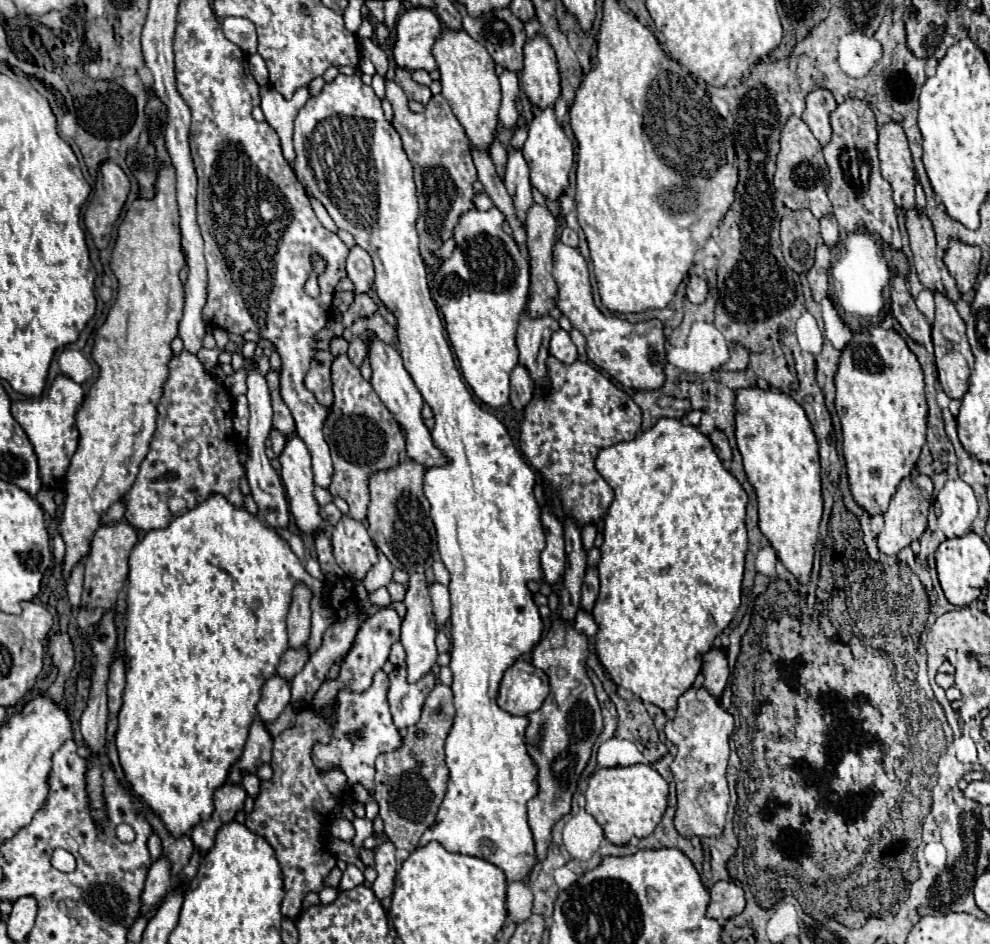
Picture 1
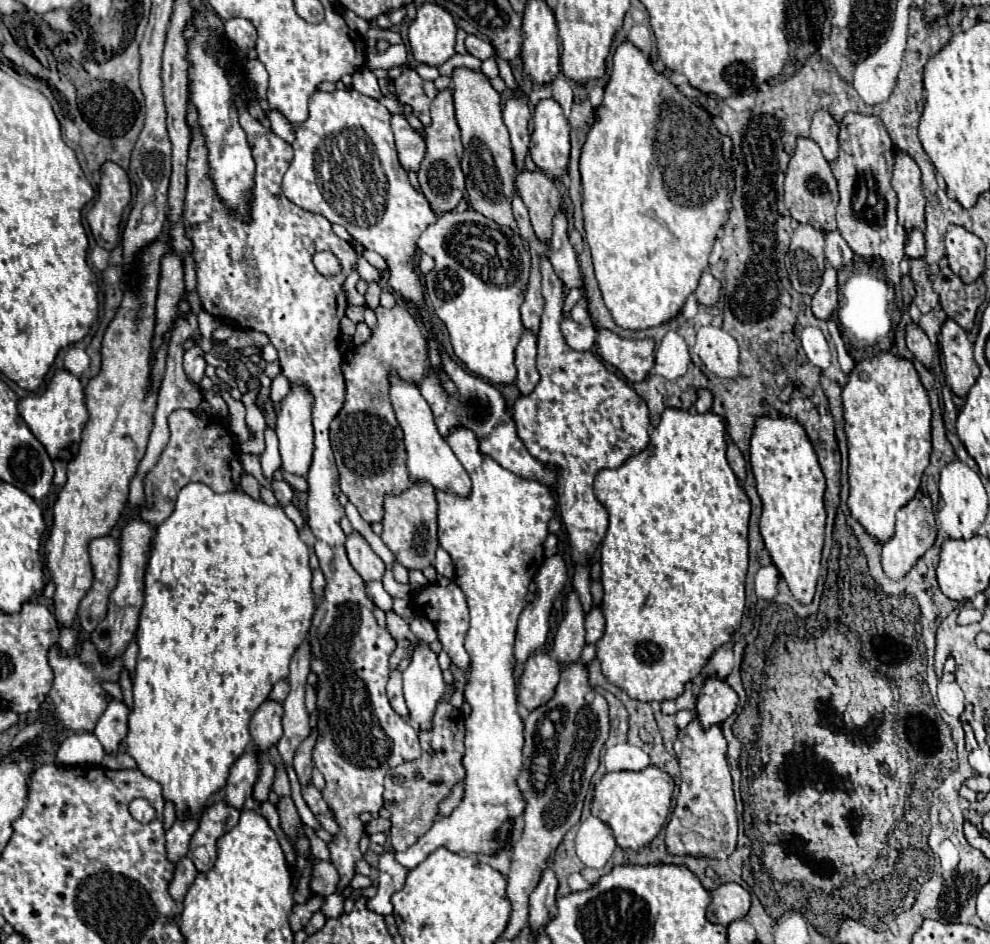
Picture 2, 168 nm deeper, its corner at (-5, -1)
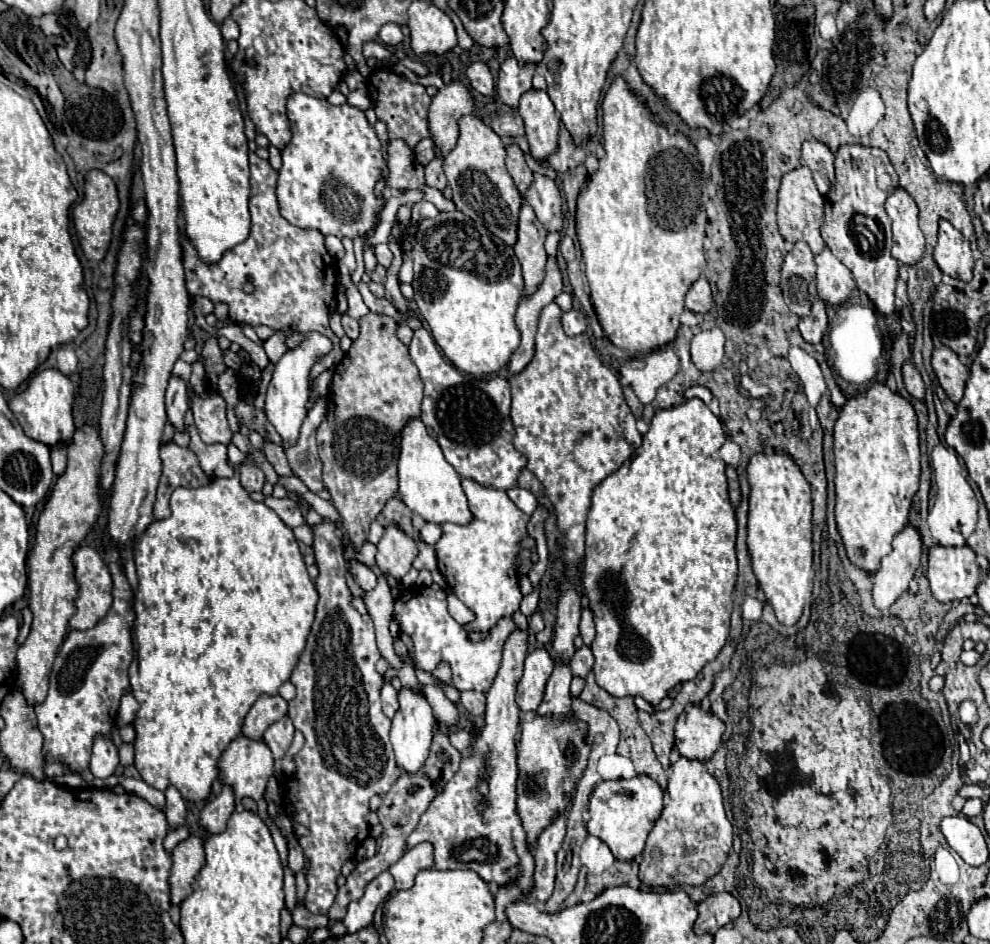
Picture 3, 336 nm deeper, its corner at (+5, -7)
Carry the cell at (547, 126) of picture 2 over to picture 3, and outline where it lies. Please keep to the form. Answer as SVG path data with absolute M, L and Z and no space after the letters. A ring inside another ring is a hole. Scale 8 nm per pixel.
M527 91L519 101L519 115L525 121L529 151L535 161L545 161L557 151L559 119L545 91Z

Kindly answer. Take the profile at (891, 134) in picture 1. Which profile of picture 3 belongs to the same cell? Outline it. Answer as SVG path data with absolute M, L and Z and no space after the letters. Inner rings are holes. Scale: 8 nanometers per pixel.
M897 187L889 195L885 209L893 221L891 255L905 265L917 263L925 249L925 237L919 229L919 209L915 207L915 201L903 187Z

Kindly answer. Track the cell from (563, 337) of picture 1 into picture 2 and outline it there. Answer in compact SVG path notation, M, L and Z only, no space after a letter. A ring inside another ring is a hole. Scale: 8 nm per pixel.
M567 317L561 323L561 331L565 333L569 347L573 347L577 351L587 351L593 347L593 341L595 341L595 329L593 327L581 325L581 323L573 321L571 317Z

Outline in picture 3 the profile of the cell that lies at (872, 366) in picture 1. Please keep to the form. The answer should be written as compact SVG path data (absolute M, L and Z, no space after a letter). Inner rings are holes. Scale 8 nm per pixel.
M877 381L847 399L835 421L835 471L837 529L849 559L857 567L873 573L879 567L879 561L891 551L893 535L907 525L911 499L919 489L919 433L911 401L891 391L887 383Z

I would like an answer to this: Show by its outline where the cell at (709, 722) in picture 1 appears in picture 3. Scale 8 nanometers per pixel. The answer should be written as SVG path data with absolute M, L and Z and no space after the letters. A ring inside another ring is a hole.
M679 757L671 769L673 775L669 775L667 803L649 833L643 861L639 865L639 877L651 887L673 887L681 883L701 885L709 877L717 875L727 861L733 845L733 827L723 809L719 783L709 775L703 761Z

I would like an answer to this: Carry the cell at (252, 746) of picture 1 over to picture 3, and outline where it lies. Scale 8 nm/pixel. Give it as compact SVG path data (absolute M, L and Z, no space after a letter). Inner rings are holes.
M223 787L223 791L213 801L209 801L201 811L199 823L209 833L221 833L227 827L227 819L233 811L235 811L235 795L231 787Z

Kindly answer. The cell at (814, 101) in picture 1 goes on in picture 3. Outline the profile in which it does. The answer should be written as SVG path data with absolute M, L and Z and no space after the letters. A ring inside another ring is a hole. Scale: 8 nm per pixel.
M817 139L805 141L801 151L803 151L801 163L813 171L813 179L815 179L821 195L827 195L827 191L833 183L833 159L835 159L835 155L831 153L831 149L823 141L817 141Z

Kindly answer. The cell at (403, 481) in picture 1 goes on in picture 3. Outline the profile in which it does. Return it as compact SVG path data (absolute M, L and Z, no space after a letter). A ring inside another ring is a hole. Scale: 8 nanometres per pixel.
M391 523L391 527L385 527L385 533L377 547L379 569L383 573L391 573L395 579L401 579L411 569L415 555L419 555L415 539L411 539L411 535L407 535L401 527L395 527L395 523Z

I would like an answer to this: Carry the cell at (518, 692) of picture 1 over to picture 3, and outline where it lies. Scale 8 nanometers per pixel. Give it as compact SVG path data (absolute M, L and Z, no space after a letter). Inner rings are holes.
M535 649L525 657L525 671L517 685L517 705L521 711L537 711L551 671L553 659L545 649Z

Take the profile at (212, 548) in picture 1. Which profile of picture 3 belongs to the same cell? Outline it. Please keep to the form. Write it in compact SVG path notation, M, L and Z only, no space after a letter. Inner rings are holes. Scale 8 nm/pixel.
M233 477L233 479L213 479L209 485L205 485L205 487L201 487L201 489L177 487L177 489L173 491L173 495L171 495L171 503L169 503L169 505L171 505L171 515L169 515L167 519L163 519L163 521L153 521L151 527L145 531L145 535L139 539L139 543L137 543L137 547L135 547L135 567L137 567L137 577L139 577L139 589L137 589L137 597L135 597L135 621L133 621L135 661L133 661L133 665L129 667L129 681L131 681L131 693L133 693L133 697L135 697L137 703L139 703L139 711L137 711L135 719L133 719L133 729L135 729L133 747L135 747L135 767L137 767L137 771L141 773L141 779L143 779L145 783L149 783L151 787L155 787L155 789L159 789L159 791L165 791L169 785L173 785L173 787L179 789L179 793L183 795L185 801L197 803L197 801L205 801L205 799L209 797L211 785L213 785L213 781L219 777L219 767L217 767L219 757L221 757L221 753L225 751L225 747L229 745L229 741L239 735L239 731L241 731L241 727L243 727L243 719L245 719L245 715L249 713L249 709L251 709L251 705L255 703L255 699L257 699L261 693L275 695L277 689L279 689L279 685L285 683L285 681L289 681L289 675L291 675L293 667L297 665L297 657L299 657L301 651L305 649L305 639L307 639L309 629L311 629L311 623L313 623L313 619L315 619L315 605L317 605L317 597L319 597L319 595L317 595L315 585L311 583L311 579L309 579L309 575L307 575L307 567L305 567L305 563L303 563L303 557L301 557L301 551L299 551L299 545L297 545L297 539L295 539L291 527L287 527L287 525L277 517L277 513L275 513L273 509L265 507L263 503L251 501L249 495L247 495L247 491L241 487L241 483L239 483L237 477Z

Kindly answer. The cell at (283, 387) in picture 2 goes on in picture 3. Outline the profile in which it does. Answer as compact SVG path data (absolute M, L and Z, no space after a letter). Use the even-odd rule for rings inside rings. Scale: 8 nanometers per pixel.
M277 331L277 333L273 333L273 335L263 343L263 349L265 349L265 353L267 353L267 357L269 357L269 361L271 361L273 365L275 365L275 363L283 357L283 353L287 351L283 339L285 339L285 333Z

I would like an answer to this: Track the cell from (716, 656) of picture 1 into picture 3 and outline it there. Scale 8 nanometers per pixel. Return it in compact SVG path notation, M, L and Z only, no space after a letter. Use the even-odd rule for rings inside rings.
M687 705L675 725L675 745L687 759L707 761L719 747L725 723L701 705Z

